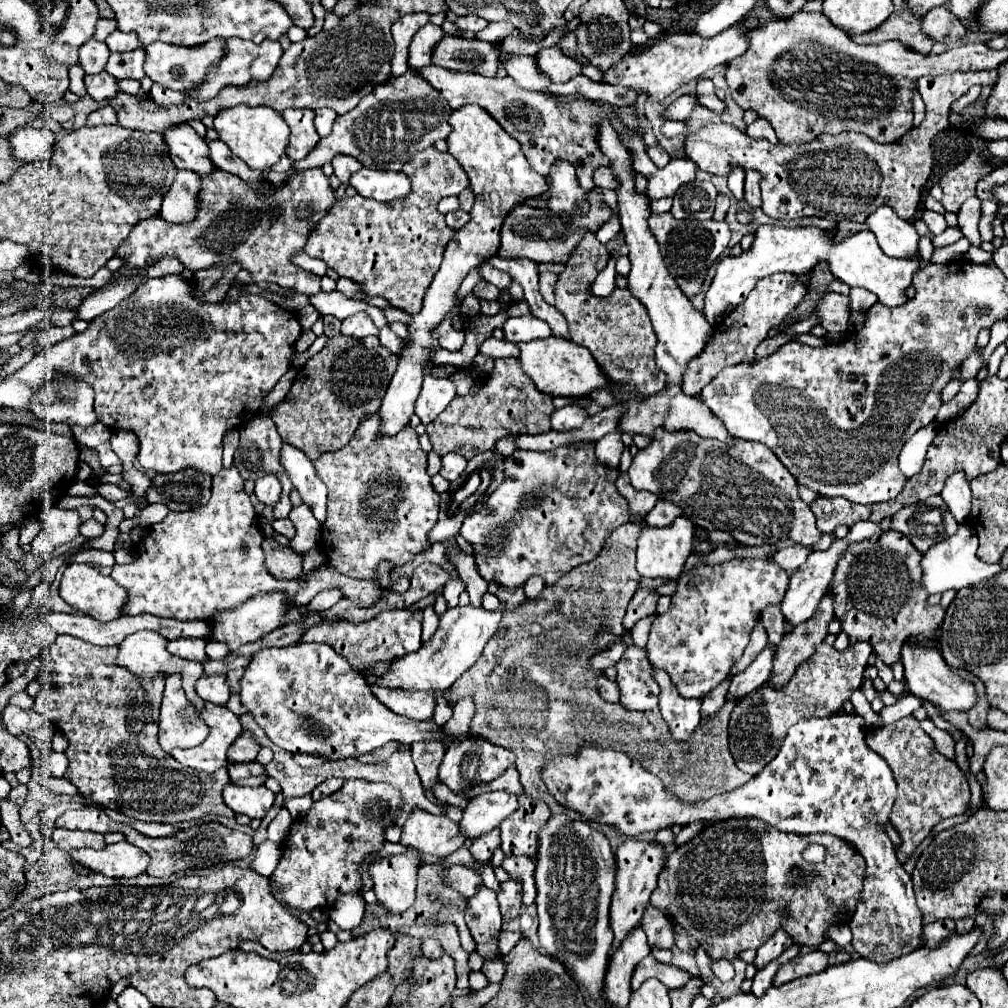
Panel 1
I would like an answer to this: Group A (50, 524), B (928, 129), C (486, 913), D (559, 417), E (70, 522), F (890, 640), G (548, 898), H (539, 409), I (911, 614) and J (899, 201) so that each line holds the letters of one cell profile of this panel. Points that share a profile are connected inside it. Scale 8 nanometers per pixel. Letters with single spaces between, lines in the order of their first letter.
A E
B J
C
D
F I
G
H

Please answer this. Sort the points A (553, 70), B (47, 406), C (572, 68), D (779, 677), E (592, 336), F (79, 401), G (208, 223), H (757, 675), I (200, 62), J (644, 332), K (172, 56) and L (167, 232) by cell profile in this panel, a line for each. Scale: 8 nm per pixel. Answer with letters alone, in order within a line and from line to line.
A C
B F
D
E J
G L
H
I K

